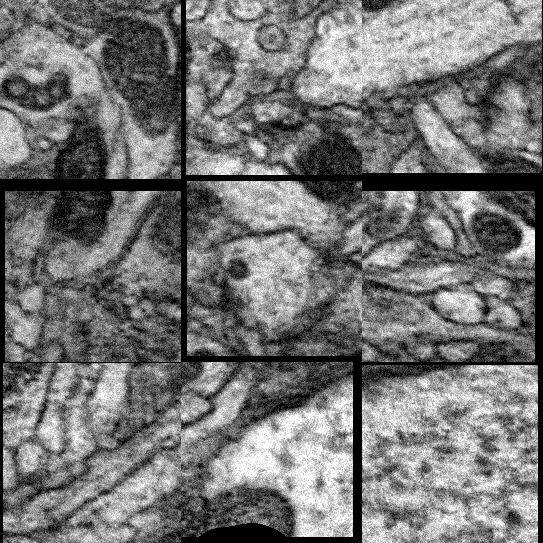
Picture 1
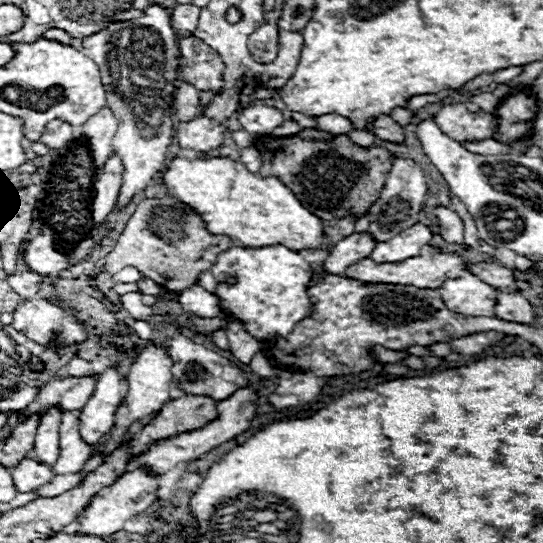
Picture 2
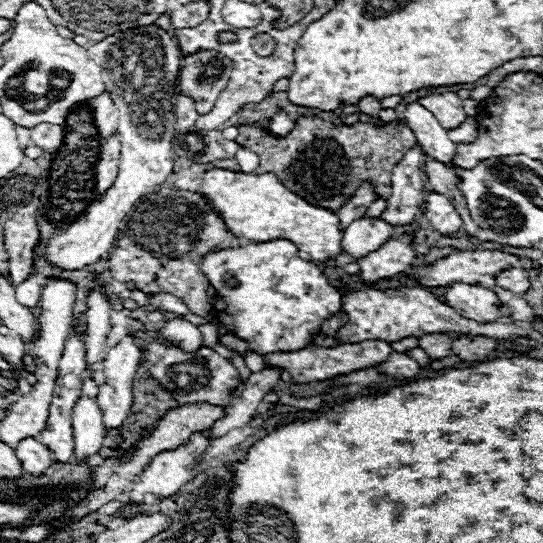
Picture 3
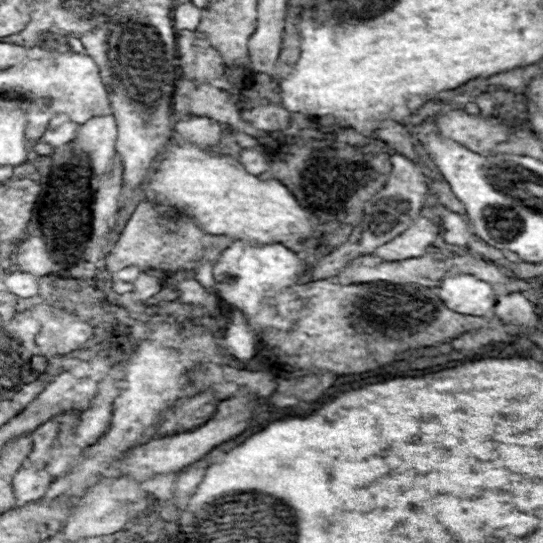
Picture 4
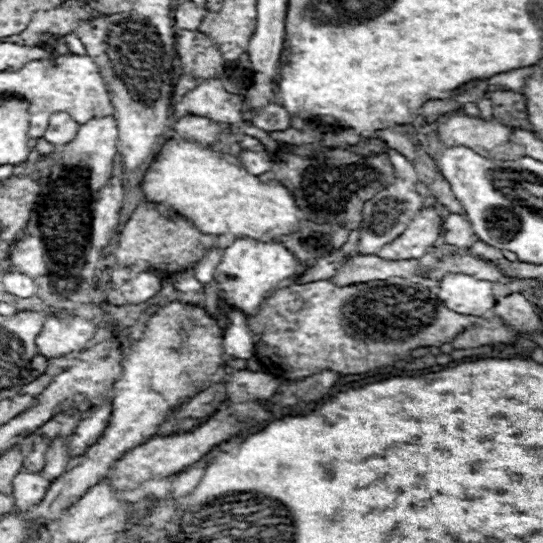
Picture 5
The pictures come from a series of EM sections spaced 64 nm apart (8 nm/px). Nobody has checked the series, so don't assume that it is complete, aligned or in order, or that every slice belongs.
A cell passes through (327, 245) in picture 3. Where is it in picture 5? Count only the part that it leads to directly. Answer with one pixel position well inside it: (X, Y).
(212, 189)

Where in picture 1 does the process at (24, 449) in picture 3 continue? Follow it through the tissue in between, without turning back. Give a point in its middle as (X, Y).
(32, 456)

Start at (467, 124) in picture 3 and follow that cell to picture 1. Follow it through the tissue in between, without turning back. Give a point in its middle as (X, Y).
(473, 133)

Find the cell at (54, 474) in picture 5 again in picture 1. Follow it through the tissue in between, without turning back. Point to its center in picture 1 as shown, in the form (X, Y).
(82, 440)

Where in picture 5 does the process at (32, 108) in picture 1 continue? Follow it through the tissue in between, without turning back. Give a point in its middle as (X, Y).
(58, 84)

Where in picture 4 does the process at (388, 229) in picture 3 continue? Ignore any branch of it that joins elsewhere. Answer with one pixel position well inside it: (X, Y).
(330, 267)

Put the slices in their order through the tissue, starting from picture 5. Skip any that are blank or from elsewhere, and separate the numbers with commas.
5, 4, 2, 1, 3

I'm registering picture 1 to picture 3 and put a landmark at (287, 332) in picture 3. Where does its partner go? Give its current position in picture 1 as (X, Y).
(290, 319)

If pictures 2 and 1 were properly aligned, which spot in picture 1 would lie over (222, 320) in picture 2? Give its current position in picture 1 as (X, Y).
(230, 309)

